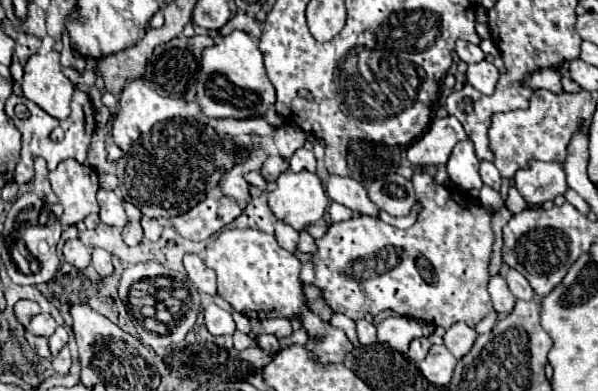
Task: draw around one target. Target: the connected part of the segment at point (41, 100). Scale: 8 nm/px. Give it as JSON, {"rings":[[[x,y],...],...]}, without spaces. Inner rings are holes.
{"rings":[[[56,50],[48,54],[34,54],[24,66],[23,96],[58,120],[70,116],[70,102],[74,92],[86,92],[89,89],[90,86],[84,84],[72,84],[62,74],[60,54]]]}

